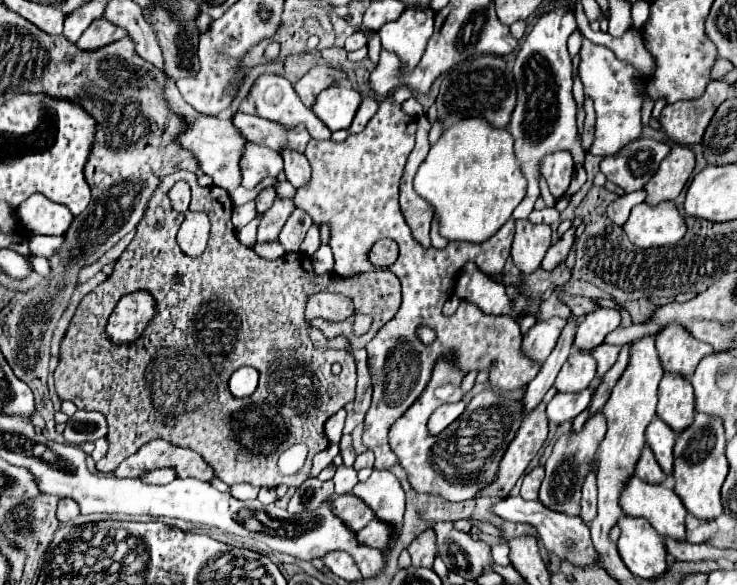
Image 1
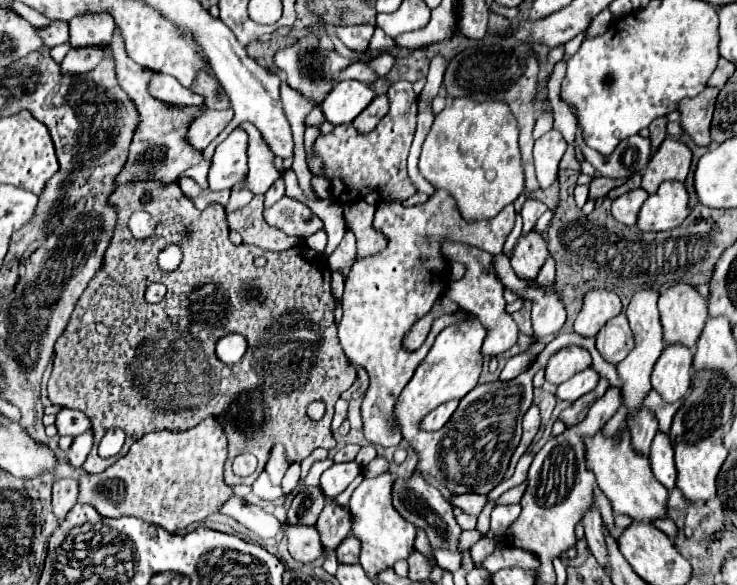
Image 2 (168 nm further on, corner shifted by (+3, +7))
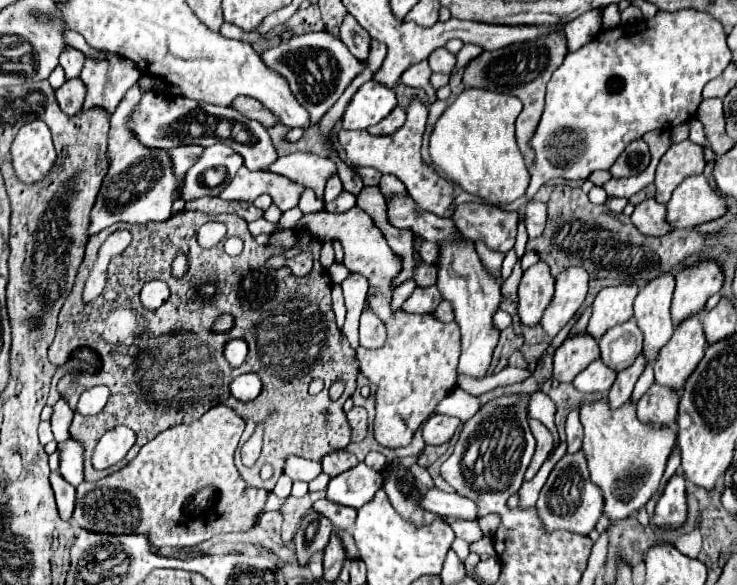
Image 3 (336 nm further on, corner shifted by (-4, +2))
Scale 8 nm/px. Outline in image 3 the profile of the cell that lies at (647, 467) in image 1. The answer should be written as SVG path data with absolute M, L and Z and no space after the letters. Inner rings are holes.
M653 383L649 391L637 401L637 415L643 423L673 425L677 417L677 403L681 391Z

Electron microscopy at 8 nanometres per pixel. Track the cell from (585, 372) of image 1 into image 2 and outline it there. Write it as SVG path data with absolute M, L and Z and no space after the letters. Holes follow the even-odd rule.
M568 346L558 350L546 364L546 380L552 384L562 384L580 370L588 368L592 364L590 352L578 346Z

